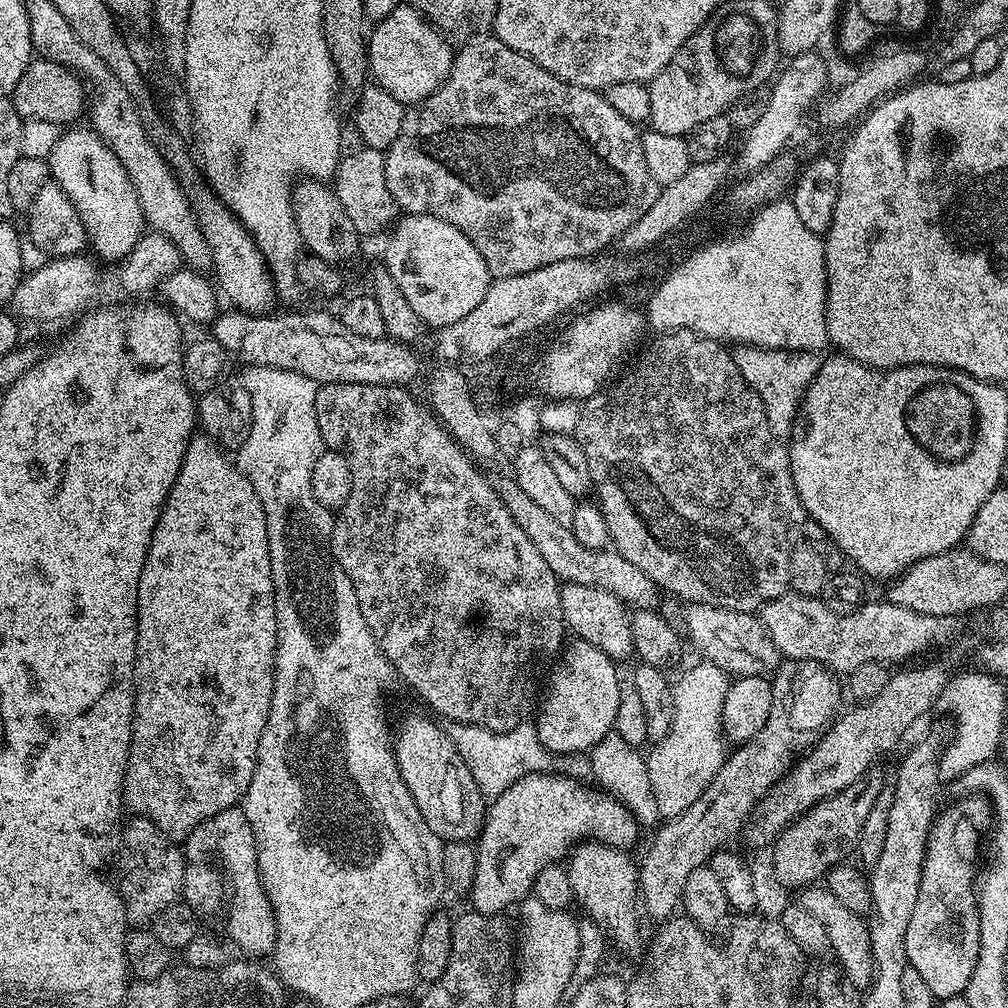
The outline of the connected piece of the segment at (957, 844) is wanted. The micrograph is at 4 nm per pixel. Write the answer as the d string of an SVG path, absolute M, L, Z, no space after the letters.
M964 794L941 811L932 822L928 831L928 845L922 862L922 876L918 886L918 902L914 905L914 914L910 917L910 927L906 930L906 958L908 967L922 974L926 986L936 996L937 1001L951 996L967 993L968 983L974 974L980 949L980 909L978 892L974 885L978 880L976 863L980 860L980 835L993 827L992 805L987 796Z

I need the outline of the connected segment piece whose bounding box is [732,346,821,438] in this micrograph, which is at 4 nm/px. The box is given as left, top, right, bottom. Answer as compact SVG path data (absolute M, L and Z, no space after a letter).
M740 346L732 352L738 370L742 370L742 378L762 398L762 406L766 410L766 418L770 422L770 430L781 438L791 437L792 423L796 411L800 408L800 400L810 386L814 374L820 369L821 357L815 352L788 352L784 348L754 348Z

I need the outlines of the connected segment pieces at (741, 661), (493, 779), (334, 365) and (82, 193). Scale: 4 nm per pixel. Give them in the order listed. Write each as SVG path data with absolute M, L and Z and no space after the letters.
M685 603L682 632L701 652L709 664L718 666L729 677L768 676L782 663L780 651L774 646L770 634L764 629L763 619L750 612L735 612L729 608L715 608L709 604Z
M535 723L519 724L509 732L486 730L477 724L456 724L453 729L450 735L456 743L458 754L462 754L466 766L470 766L470 774L474 774L474 782L478 782L478 790L485 801L491 802L498 799L503 792L510 790L515 780L520 780L524 776L552 773L573 778L592 776L593 761L587 755L553 754L544 748L536 733Z
M239 310L221 311L210 325L211 339L217 340L228 351L229 357L236 359L237 356L245 360L245 365L297 372L318 386L338 382L408 386L420 372L420 356L412 349L415 347L411 343L391 338L361 338L340 321L339 315L333 313L332 316L328 312L284 312L281 316L276 315Z
M80 127L65 131L52 147L52 154L47 159L51 179L62 186L70 202L74 202L74 206L80 211L80 217L88 231L91 251L101 261L119 262L140 241L145 231L142 206L114 150L110 150L110 146L91 127Z

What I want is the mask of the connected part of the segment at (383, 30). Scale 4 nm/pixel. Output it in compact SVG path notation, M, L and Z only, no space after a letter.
M401 2L386 18L375 21L376 28L367 33L366 51L371 79L386 94L394 94L405 106L419 104L434 94L450 74L454 48L447 44L445 33L430 23L416 8Z

